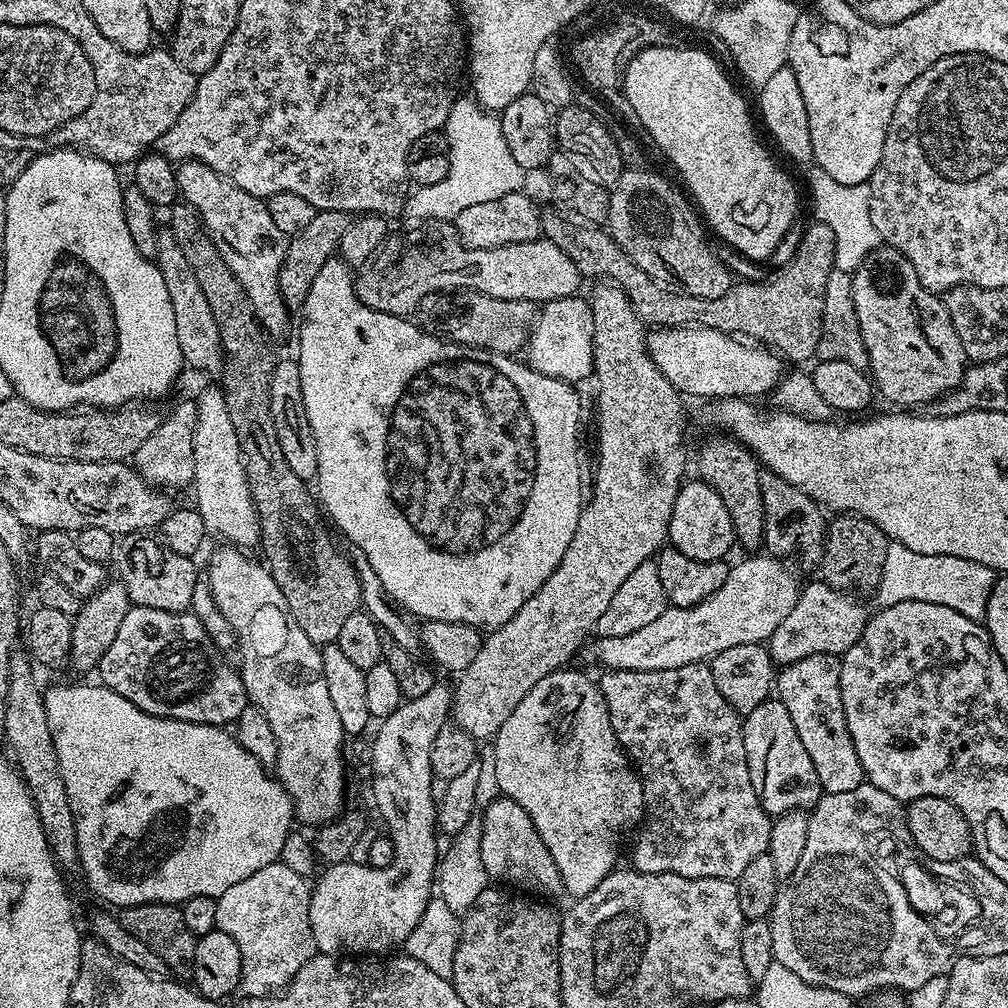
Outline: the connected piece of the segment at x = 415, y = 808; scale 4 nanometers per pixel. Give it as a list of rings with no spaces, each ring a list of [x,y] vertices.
[[[433,682],[426,694],[414,700],[405,700],[398,706],[398,710],[394,710],[394,714],[390,714],[390,718],[379,721],[377,728],[380,729],[372,742],[370,741],[370,761],[372,760],[372,772],[376,775],[372,780],[372,800],[376,803],[385,826],[389,828],[386,835],[394,846],[394,858],[390,866],[385,868],[373,868],[367,862],[329,864],[323,869],[324,873],[320,872],[315,877],[316,884],[314,880],[311,885],[310,930],[314,934],[317,953],[336,954],[341,951],[339,948],[345,948],[348,951],[345,953],[348,954],[384,954],[389,950],[399,949],[405,940],[410,938],[429,900],[434,896],[434,881],[438,871],[438,802],[431,796],[433,774],[430,752],[434,738],[445,724],[449,723],[452,693],[453,689],[449,685],[447,688],[440,682]]]

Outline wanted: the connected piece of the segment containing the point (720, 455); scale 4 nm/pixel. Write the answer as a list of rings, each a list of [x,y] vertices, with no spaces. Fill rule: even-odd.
[[[712,436],[700,448],[700,453],[694,456],[694,468],[697,468],[699,479],[705,484],[710,485],[714,490],[714,494],[718,494],[718,498],[722,498],[722,503],[726,505],[726,511],[730,514],[730,522],[734,526],[734,534],[736,535],[736,544],[739,547],[752,548],[748,550],[756,550],[763,545],[764,542],[764,511],[762,510],[762,488],[760,486],[760,473],[762,465],[739,440],[735,438],[727,438],[723,440],[720,436]]]

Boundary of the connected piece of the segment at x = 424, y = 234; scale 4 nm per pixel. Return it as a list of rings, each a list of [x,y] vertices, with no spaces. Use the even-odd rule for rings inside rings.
[[[434,220],[397,236],[389,235],[375,256],[359,269],[354,291],[370,310],[408,318],[435,292],[467,290],[503,300],[547,302],[577,295],[580,283],[578,266],[554,242],[541,238],[497,248],[465,248],[455,223]]]

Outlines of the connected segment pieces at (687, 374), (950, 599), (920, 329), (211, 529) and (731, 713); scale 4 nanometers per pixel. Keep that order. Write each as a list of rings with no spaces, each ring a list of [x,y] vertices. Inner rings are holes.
[[[656,328],[647,333],[646,343],[654,366],[658,366],[676,391],[685,397],[767,397],[782,379],[782,360],[772,349],[755,342],[745,342],[735,335],[719,332],[717,328]]]
[[[901,544],[889,547],[886,562],[882,566],[882,578],[874,589],[877,605],[889,608],[898,602],[934,602],[938,606],[950,606],[950,610],[958,610],[958,614],[966,614],[966,618],[983,621],[988,599],[998,579],[997,573],[982,566],[978,562],[970,562],[961,556],[935,556],[934,554],[918,554],[912,548]]]
[[[879,246],[865,258],[864,264],[852,273],[854,286],[854,314],[858,314],[858,326],[862,334],[862,342],[868,355],[867,371],[875,391],[880,392],[892,406],[912,406],[908,404],[931,405],[939,396],[945,396],[962,382],[966,357],[962,350],[962,342],[954,330],[954,322],[950,322],[950,314],[946,310],[943,299],[937,293],[928,292],[920,284],[914,266],[895,248]],[[872,268],[892,268],[900,285],[893,292],[880,292],[876,285],[876,272]]]
[[[208,386],[195,397],[198,419],[194,426],[194,480],[192,491],[196,496],[195,507],[202,516],[209,535],[216,535],[229,545],[242,550],[255,549],[260,543],[260,523],[254,510],[246,478],[238,434],[225,408],[225,396],[221,389]]]
[[[701,662],[690,666],[678,666],[678,670],[614,670],[605,671],[603,675],[604,677],[599,677],[598,683],[610,714],[610,726],[644,787],[644,819],[635,833],[636,845],[632,848],[631,867],[646,874],[682,874],[682,878],[722,878],[736,881],[753,858],[767,853],[772,820],[760,805],[758,794],[750,782],[741,717],[728,705],[726,698],[722,698],[714,682],[711,667]]]

